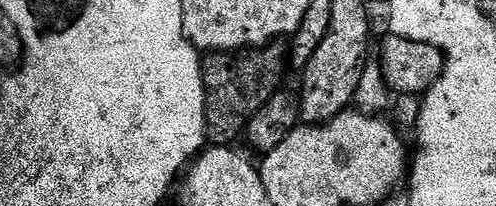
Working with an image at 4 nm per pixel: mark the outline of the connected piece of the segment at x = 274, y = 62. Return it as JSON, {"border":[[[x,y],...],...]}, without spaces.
{"border":[[[277,40],[259,48],[212,52],[203,59],[204,124],[211,145],[232,146],[235,138],[247,131],[254,112],[258,112],[258,108],[262,108],[262,104],[281,89],[284,62],[286,66],[289,58],[289,47]]]}

